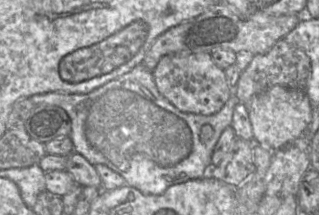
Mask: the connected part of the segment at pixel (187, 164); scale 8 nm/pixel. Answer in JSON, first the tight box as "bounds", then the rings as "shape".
{"bounds":[24,64,240,195],"shape":[[[142,64],[87,94],[48,92],[24,99],[30,99],[32,104],[56,105],[65,109],[72,120],[69,137],[74,149],[94,165],[105,164],[118,172],[126,185],[151,195],[162,194],[172,185],[204,177],[215,146],[222,133],[231,126],[235,107],[240,103],[237,96],[232,95],[221,110],[211,115],[180,111],[161,95],[152,72]]]}

